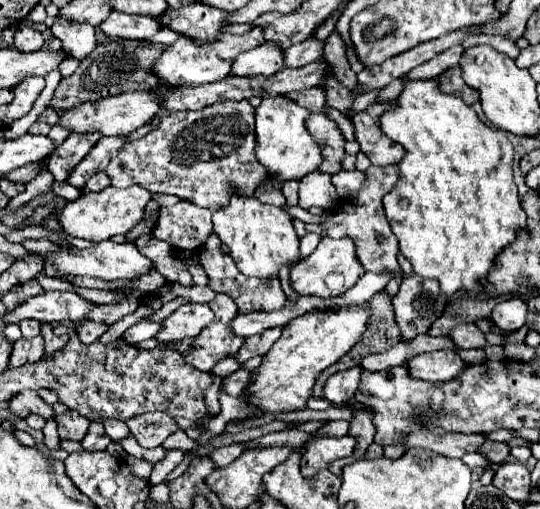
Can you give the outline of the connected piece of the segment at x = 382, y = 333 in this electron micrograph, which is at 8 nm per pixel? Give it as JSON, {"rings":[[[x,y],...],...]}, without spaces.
{"rings":[[[377,292],[369,300],[369,308],[371,308],[371,316],[369,316],[369,328],[367,328],[365,336],[361,338],[361,342],[357,342],[357,346],[353,350],[349,350],[349,354],[345,354],[337,364],[329,366],[319,376],[315,392],[313,392],[315,398],[323,396],[325,378],[329,378],[331,374],[335,374],[339,370],[347,370],[351,366],[359,366],[359,362],[361,362],[361,358],[365,354],[383,352],[383,350],[395,346],[401,340],[401,330],[397,330],[397,322],[393,318],[391,296],[387,292]]]}

